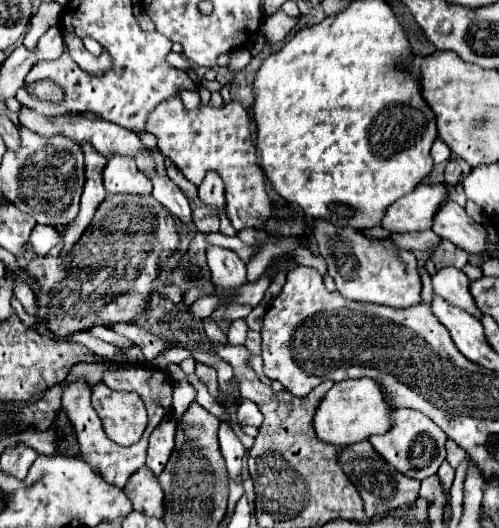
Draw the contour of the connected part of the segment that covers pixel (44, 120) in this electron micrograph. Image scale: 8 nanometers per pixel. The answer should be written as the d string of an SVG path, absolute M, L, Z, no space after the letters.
M21 108L19 110L19 122L23 126L27 126L29 130L45 136L45 138L49 138L53 134L63 134L63 136L71 138L77 144L91 142L95 146L95 150L99 154L105 154L105 156L117 156L119 154L119 156L131 156L133 158L135 154L139 154L139 150L147 150L153 156L153 152L141 144L137 134L133 134L131 130L127 130L127 128L123 128L119 124L107 122L107 120L87 120L87 118L83 118L83 116L75 114L75 112L63 114L63 116L57 116L57 118L47 118L47 116L41 116L41 114L37 114L37 112L29 110L29 108Z

